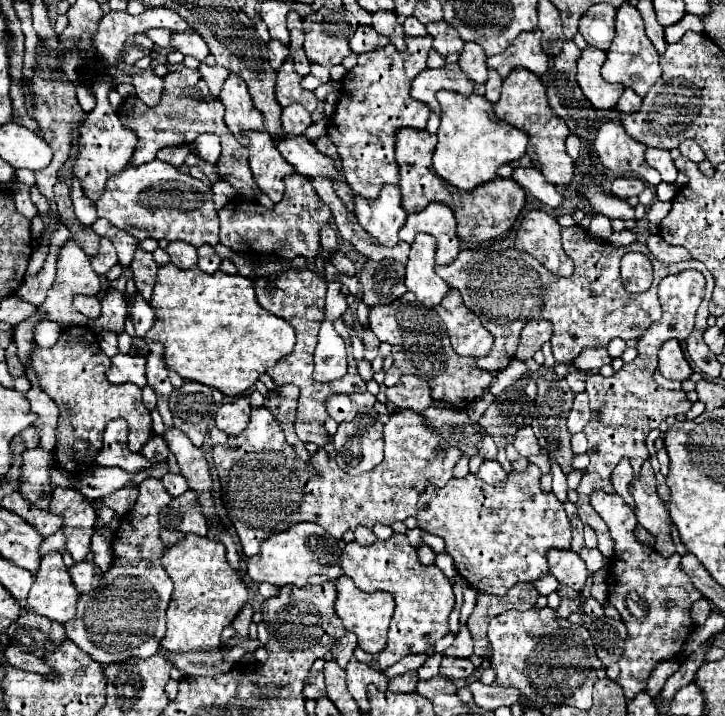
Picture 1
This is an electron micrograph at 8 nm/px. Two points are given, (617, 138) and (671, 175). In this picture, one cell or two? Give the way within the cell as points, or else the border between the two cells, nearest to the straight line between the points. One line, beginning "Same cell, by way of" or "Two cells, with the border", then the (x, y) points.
Two cells, with the border (648, 148), (645, 151), (645, 161), (647, 161), (647, 163), (651, 167), (654, 167), (657, 171), (659, 171), (662, 177), (662, 181)

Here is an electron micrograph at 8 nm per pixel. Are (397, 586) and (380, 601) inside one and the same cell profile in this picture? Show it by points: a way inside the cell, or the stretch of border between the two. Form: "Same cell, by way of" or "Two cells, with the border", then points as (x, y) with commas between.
Two cells, with the border (349, 577), (365, 593), (386, 591), (393, 596), (394, 613), (389, 627), (388, 640)

